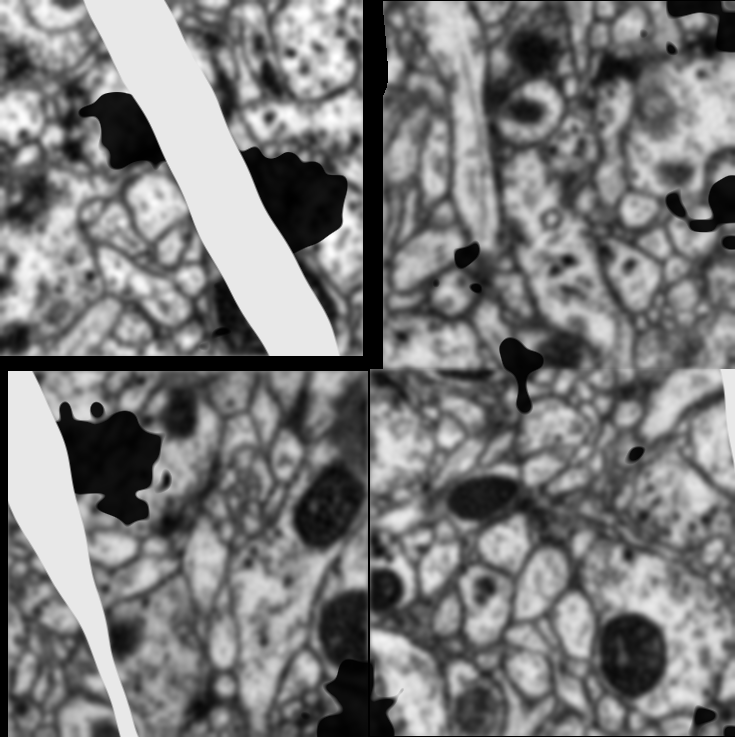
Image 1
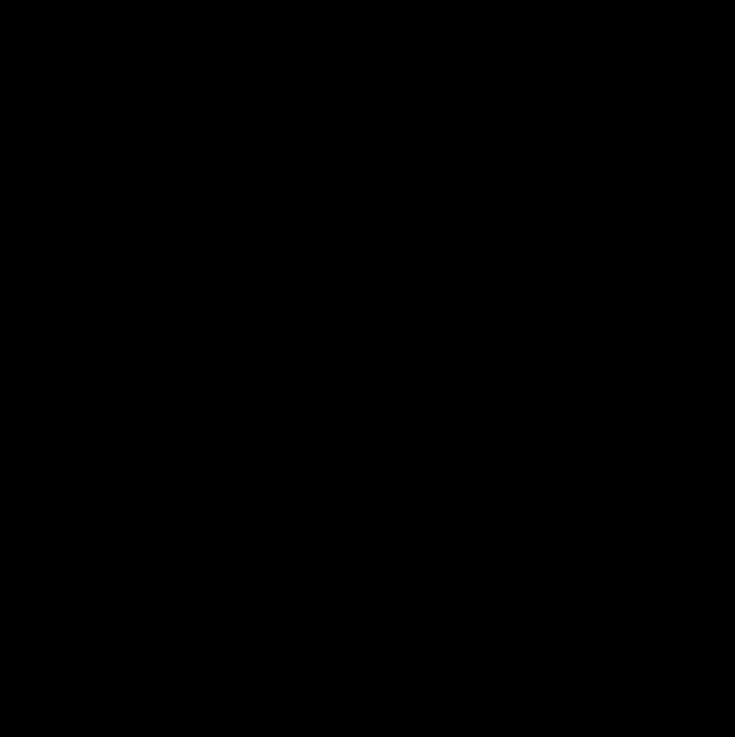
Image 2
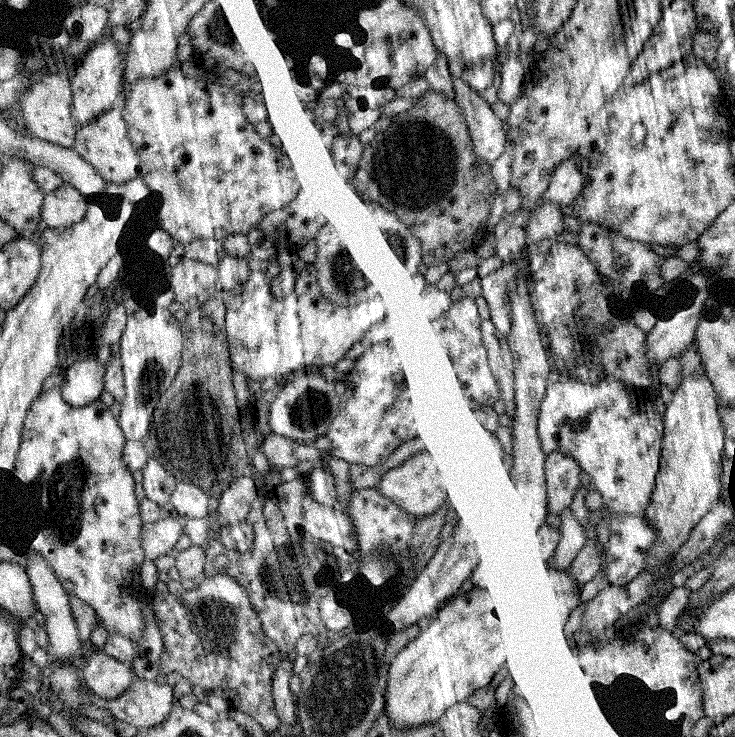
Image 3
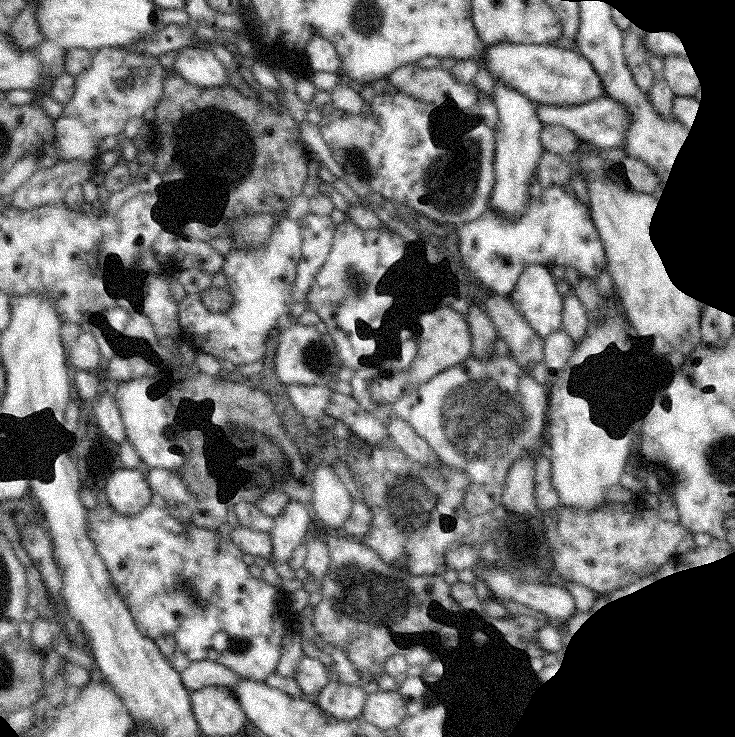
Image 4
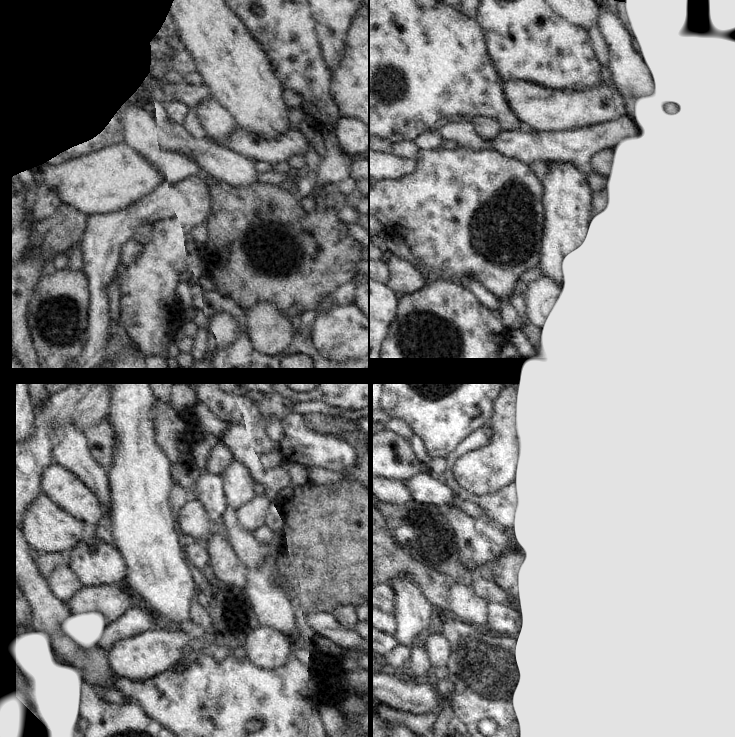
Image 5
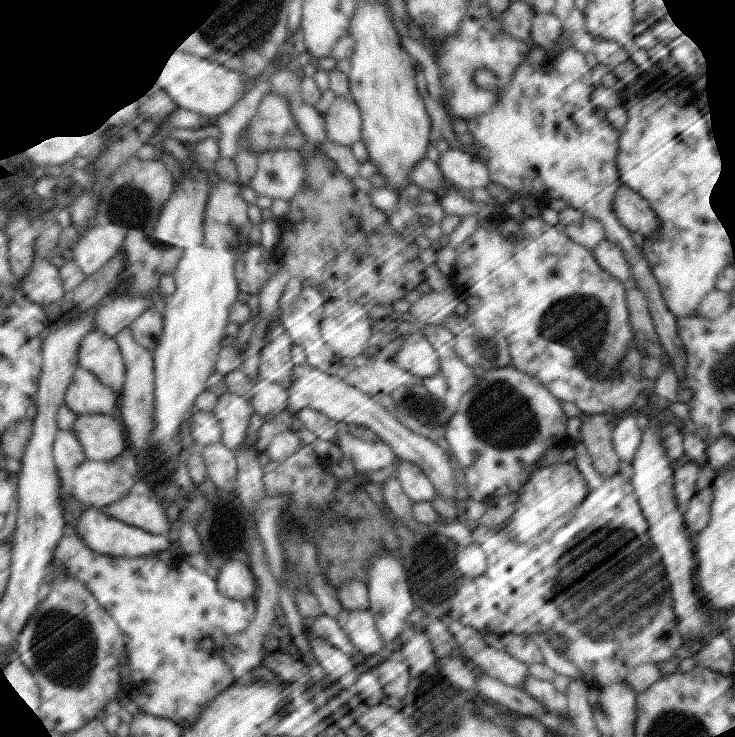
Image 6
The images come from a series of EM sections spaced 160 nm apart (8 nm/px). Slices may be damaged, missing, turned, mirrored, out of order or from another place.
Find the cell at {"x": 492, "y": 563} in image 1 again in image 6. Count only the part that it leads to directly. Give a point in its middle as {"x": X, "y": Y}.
{"x": 87, "y": 393}

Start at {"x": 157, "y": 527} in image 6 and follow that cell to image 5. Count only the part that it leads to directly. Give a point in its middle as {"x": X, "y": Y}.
{"x": 134, "y": 621}

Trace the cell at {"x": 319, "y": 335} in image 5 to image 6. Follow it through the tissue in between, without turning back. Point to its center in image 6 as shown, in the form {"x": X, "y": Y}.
{"x": 416, "y": 355}

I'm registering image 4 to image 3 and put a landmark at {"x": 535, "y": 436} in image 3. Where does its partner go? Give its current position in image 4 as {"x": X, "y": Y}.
{"x": 482, "y": 277}

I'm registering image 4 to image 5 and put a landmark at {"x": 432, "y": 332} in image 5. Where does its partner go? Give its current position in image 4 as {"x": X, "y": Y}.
{"x": 362, "y": 270}

